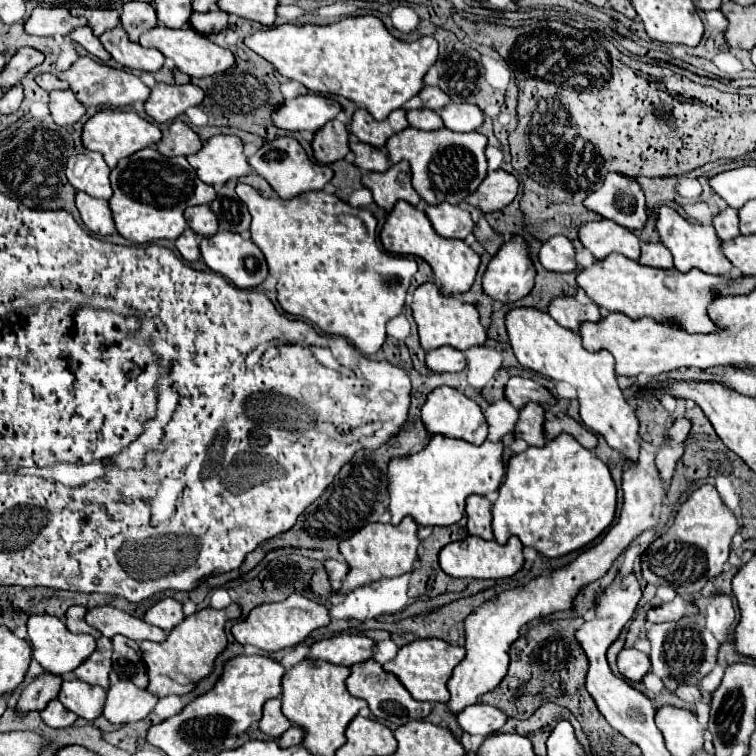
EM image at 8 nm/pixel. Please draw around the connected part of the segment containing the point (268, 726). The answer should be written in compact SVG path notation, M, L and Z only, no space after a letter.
M274 698L264 704L264 716L260 718L260 730L272 738L280 738L292 722L282 714L282 700Z

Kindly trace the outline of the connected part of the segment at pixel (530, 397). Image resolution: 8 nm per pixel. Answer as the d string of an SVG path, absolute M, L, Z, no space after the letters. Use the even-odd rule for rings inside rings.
M514 376L508 380L504 396L514 408L524 408L528 402L538 402L538 404L556 402L554 396L546 388L538 386L534 380L520 378L520 376Z

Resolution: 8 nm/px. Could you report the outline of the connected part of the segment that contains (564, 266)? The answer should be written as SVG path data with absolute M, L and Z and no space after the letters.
M552 236L550 240L546 240L538 252L538 260L546 270L552 272L576 270L574 246L566 236Z

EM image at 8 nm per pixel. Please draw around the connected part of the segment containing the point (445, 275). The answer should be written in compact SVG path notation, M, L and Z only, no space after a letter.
M398 202L394 206L394 210L388 214L388 220L380 232L380 242L386 248L386 252L390 252L390 254L418 256L418 258L426 260L434 272L434 282L438 284L438 288L442 288L442 294L446 294L446 296L468 292L474 284L474 278L476 278L476 272L480 266L480 256L464 240L438 236L434 232L432 224L428 222L428 216L422 210L406 204L406 202Z

